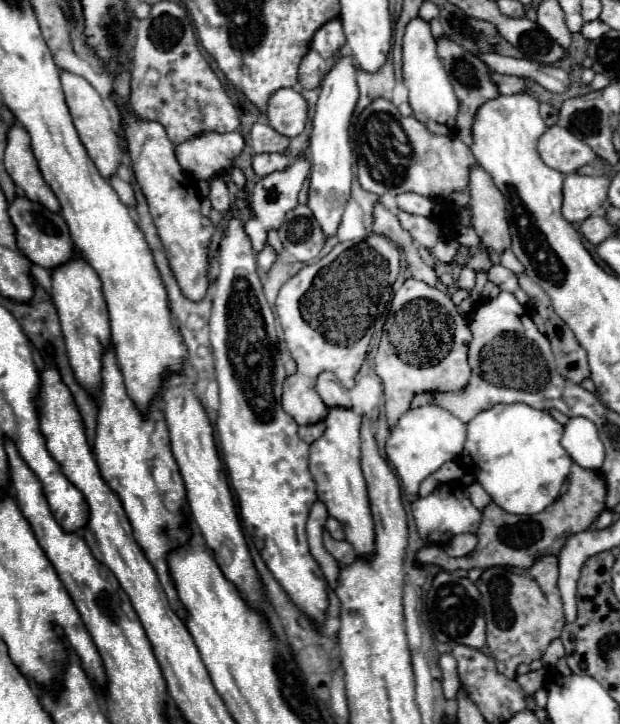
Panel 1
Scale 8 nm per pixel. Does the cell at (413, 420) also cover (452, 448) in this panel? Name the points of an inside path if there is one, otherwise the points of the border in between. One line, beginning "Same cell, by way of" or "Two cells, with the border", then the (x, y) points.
Same cell, by way of (433, 436)

